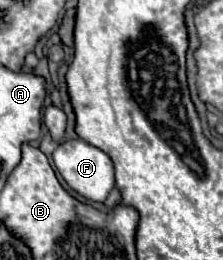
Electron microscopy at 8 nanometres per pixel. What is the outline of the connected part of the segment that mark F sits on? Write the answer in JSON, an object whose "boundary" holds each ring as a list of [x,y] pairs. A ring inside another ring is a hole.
{"boundary":[[[80,138],[60,144],[52,158],[54,158],[54,166],[58,168],[58,172],[66,180],[66,184],[70,188],[74,188],[89,202],[104,202],[106,196],[110,194],[110,190],[114,188],[114,166],[112,166],[110,156],[104,154],[102,150],[82,142]]]}

